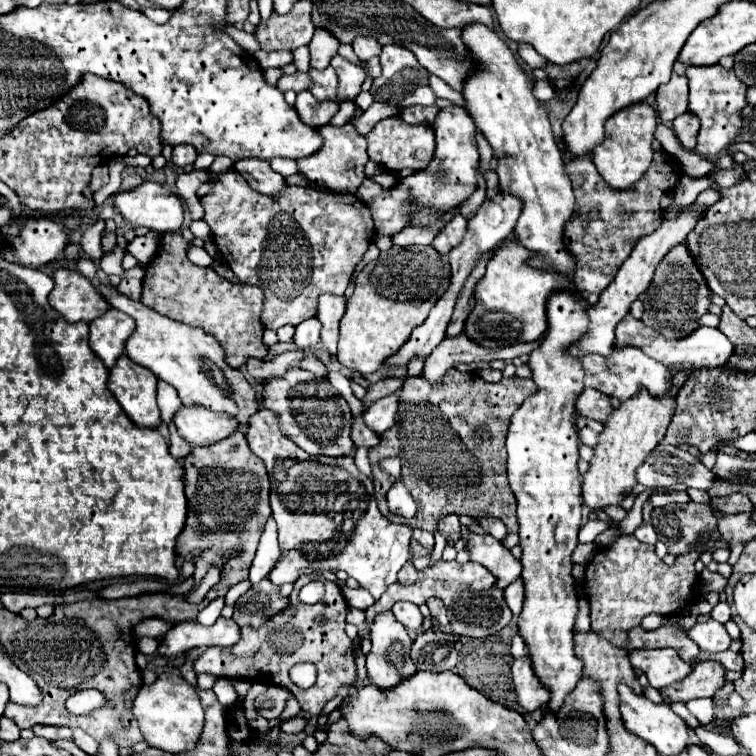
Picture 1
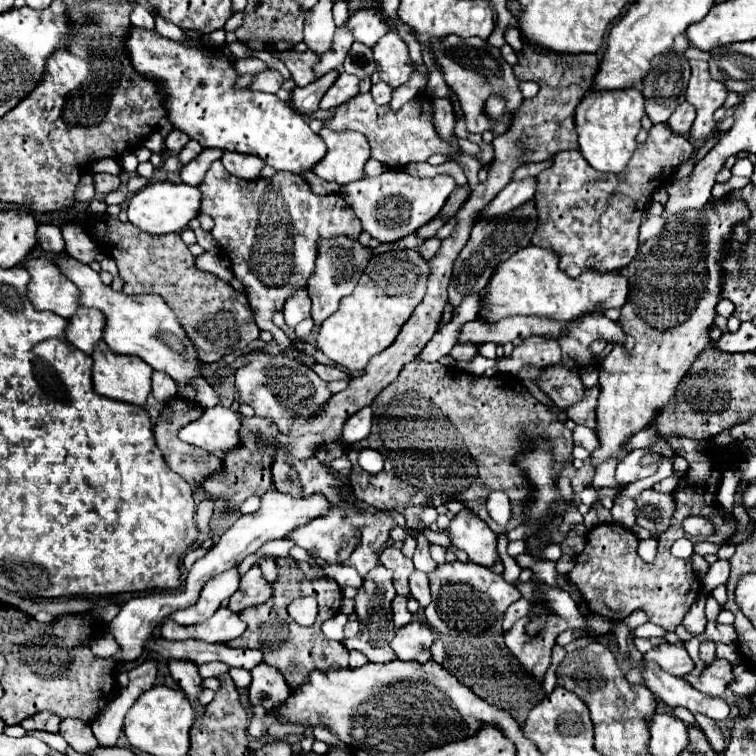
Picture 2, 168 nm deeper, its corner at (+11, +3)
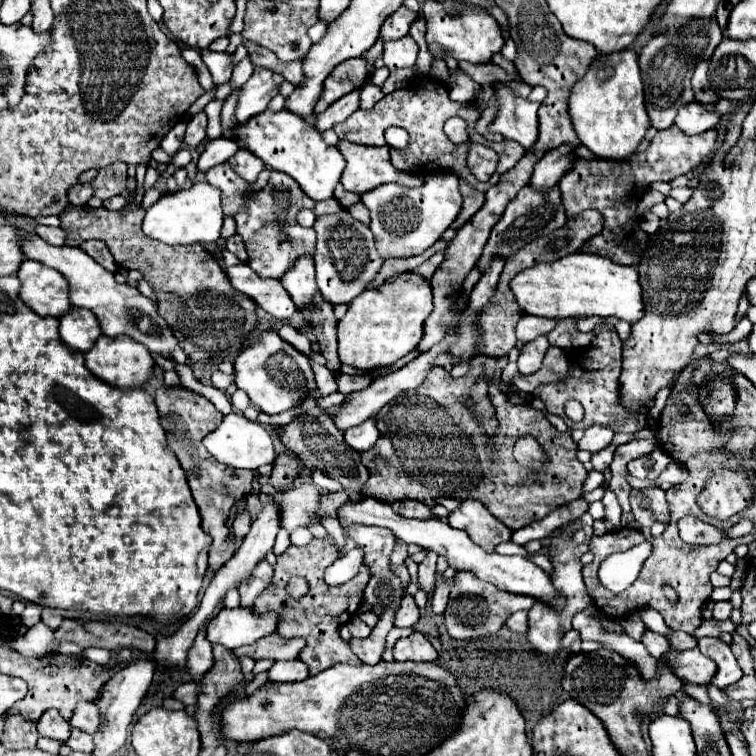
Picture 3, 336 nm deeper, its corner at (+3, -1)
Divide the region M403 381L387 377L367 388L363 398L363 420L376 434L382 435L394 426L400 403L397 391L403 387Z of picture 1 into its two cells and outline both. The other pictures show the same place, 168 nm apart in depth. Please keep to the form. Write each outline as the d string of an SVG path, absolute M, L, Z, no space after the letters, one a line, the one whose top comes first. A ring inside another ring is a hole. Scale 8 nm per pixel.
M387 377L376 382L376 384L372 383L370 387L367 388L366 395L363 398L363 408L367 409L379 398L385 398L385 396L397 393L397 391L403 387L403 381L404 380L396 377Z
M397 393L379 398L376 402L365 409L363 420L368 428L371 428L376 434L384 434L394 426L396 422L396 413L398 412L400 399Z

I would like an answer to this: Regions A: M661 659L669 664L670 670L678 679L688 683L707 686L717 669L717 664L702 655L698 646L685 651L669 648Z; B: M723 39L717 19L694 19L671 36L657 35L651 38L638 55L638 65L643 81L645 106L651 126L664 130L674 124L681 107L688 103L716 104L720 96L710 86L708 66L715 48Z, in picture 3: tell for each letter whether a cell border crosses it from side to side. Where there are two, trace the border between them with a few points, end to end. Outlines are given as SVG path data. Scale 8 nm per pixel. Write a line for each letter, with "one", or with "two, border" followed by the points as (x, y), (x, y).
A: one
B: two, border (707, 60), (703, 59), (692, 73), (691, 87), (696, 101)

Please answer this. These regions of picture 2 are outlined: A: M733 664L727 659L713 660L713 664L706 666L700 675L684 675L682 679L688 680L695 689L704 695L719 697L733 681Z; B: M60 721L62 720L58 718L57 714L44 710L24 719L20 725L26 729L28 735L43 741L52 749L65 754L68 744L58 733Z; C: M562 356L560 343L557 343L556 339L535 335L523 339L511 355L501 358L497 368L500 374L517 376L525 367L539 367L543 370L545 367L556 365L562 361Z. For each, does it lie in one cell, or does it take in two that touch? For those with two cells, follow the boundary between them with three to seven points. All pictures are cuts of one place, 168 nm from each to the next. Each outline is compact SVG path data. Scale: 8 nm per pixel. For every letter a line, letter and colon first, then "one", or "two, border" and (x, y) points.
A: one
B: two, border (27, 732), (32, 729), (57, 732)
C: one

